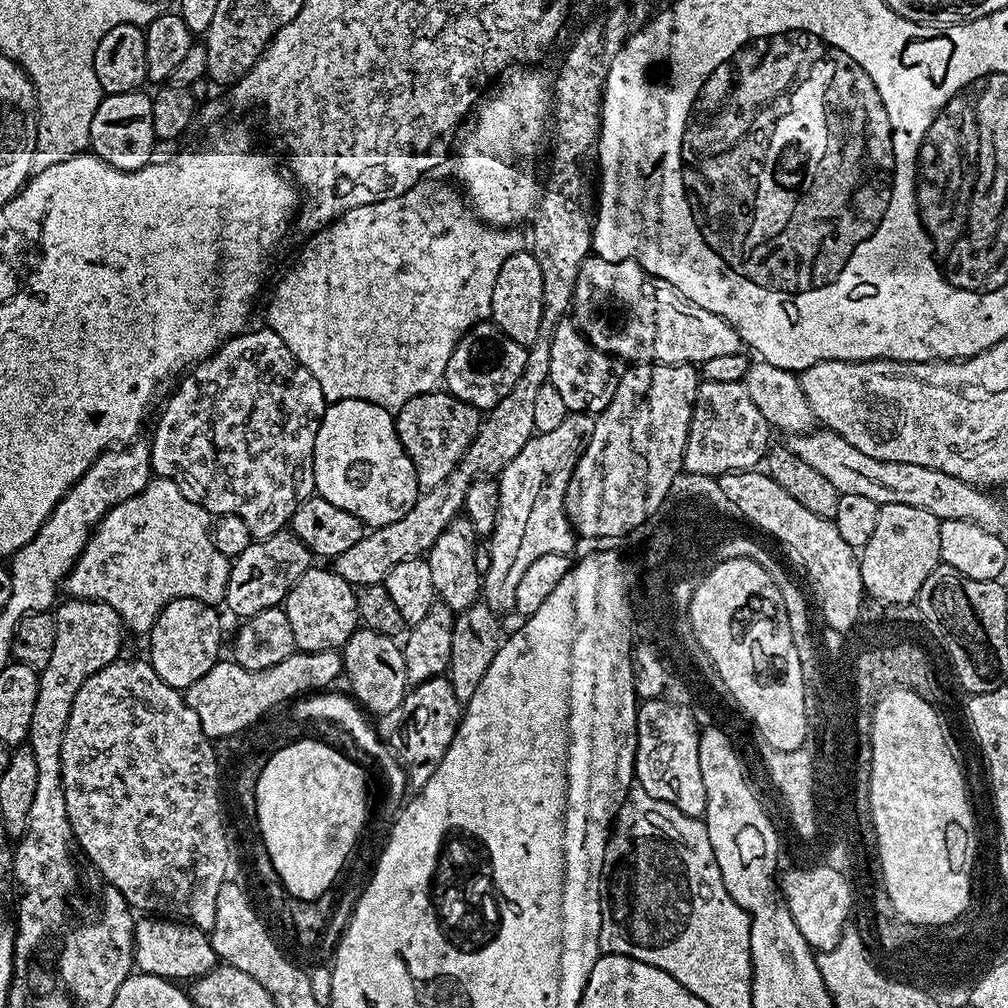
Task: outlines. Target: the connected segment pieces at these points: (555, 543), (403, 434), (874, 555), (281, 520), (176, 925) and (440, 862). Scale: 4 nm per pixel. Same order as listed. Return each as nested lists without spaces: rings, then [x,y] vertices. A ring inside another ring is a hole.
[[[569,412],[568,417],[554,430],[546,430],[532,436],[530,442],[526,442],[526,446],[522,446],[522,451],[514,457],[514,462],[510,462],[499,472],[500,517],[487,545],[490,554],[490,570],[482,576],[482,603],[490,606],[492,612],[515,613],[514,597],[518,591],[518,582],[522,579],[522,573],[536,559],[542,558],[542,554],[551,552],[568,554],[578,543],[578,537],[572,531],[568,515],[564,513],[564,499],[568,483],[574,474],[574,466],[578,466],[578,458],[582,458],[590,442],[590,434],[594,434],[595,425],[595,415],[587,412]]]
[[[431,395],[406,402],[396,416],[396,433],[416,471],[421,489],[438,486],[450,470],[454,470],[463,460],[466,450],[474,442],[480,429],[481,409],[445,395],[444,400],[432,400]]]
[[[881,504],[874,535],[871,536],[870,542],[866,542],[866,546],[858,556],[865,593],[873,600],[882,601],[883,604],[911,605],[922,590],[922,582],[926,582],[926,578],[930,578],[930,574],[941,564],[941,546],[940,520],[934,518],[934,514],[918,510],[915,506]]]
[[[261,326],[261,328],[254,329],[253,332],[245,330],[240,335],[233,336],[215,354],[195,365],[175,385],[175,388],[176,393],[169,398],[168,405],[165,406],[164,413],[161,414],[160,421],[156,424],[156,433],[153,434],[152,440],[150,439],[151,471],[159,479],[174,482],[174,486],[178,486],[178,490],[182,490],[182,494],[186,494],[186,498],[190,498],[190,502],[198,502],[198,506],[205,508],[213,517],[226,514],[240,516],[242,522],[246,522],[246,526],[250,526],[253,540],[265,540],[285,531],[292,523],[294,510],[298,510],[298,506],[302,506],[302,502],[311,498],[316,490],[314,438],[318,434],[318,426],[324,417],[326,401],[322,394],[322,386],[318,386],[314,374],[310,374],[310,370],[306,370],[306,366],[302,366],[302,362],[298,362],[298,358],[294,358],[294,354],[290,354],[290,346],[286,346],[286,342],[282,342],[282,338],[278,338],[278,334],[274,334],[272,328]]]
[[[142,916],[136,920],[134,952],[137,971],[182,982],[204,976],[218,962],[211,937],[203,929],[157,916]]]
[[[450,828],[446,842],[436,842],[436,860],[432,860],[432,872],[428,872],[428,880],[424,880],[424,900],[428,900],[428,912],[432,912],[432,920],[436,920],[440,940],[444,940],[452,952],[460,952],[460,956],[480,956],[480,952],[488,952],[488,948],[500,940],[500,932],[504,932],[504,904],[508,904],[508,900],[504,900],[500,880],[496,880],[492,848],[488,848],[488,840],[484,840],[476,828]]]

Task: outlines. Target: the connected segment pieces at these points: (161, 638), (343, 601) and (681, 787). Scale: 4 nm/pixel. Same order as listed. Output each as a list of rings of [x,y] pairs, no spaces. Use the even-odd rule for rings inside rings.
[[[178,598],[169,602],[158,614],[152,631],[146,636],[146,659],[154,666],[162,682],[171,688],[186,690],[221,659],[220,616],[216,611],[213,605],[206,602],[198,602],[194,598]]]
[[[313,566],[294,582],[282,605],[290,627],[294,630],[294,642],[301,652],[335,652],[343,649],[345,642],[360,624],[356,605],[356,588],[346,582],[331,567]]]
[[[645,699],[636,709],[636,775],[635,783],[650,798],[658,798],[662,802],[670,802],[674,810],[682,810],[682,814],[703,817],[706,810],[706,786],[702,783],[700,764],[696,763],[696,728],[692,728],[692,716],[677,708],[675,699]]]

